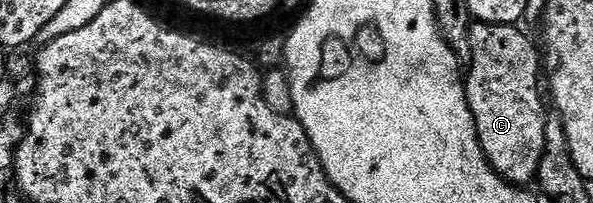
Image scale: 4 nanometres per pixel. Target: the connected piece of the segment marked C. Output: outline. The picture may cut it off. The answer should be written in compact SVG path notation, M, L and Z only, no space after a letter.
M473 21L470 28L472 57L466 66L466 89L470 112L482 144L486 160L513 186L527 187L536 182L536 170L544 151L544 132L547 122L544 98L540 95L540 54L536 46L520 31L519 25Z

